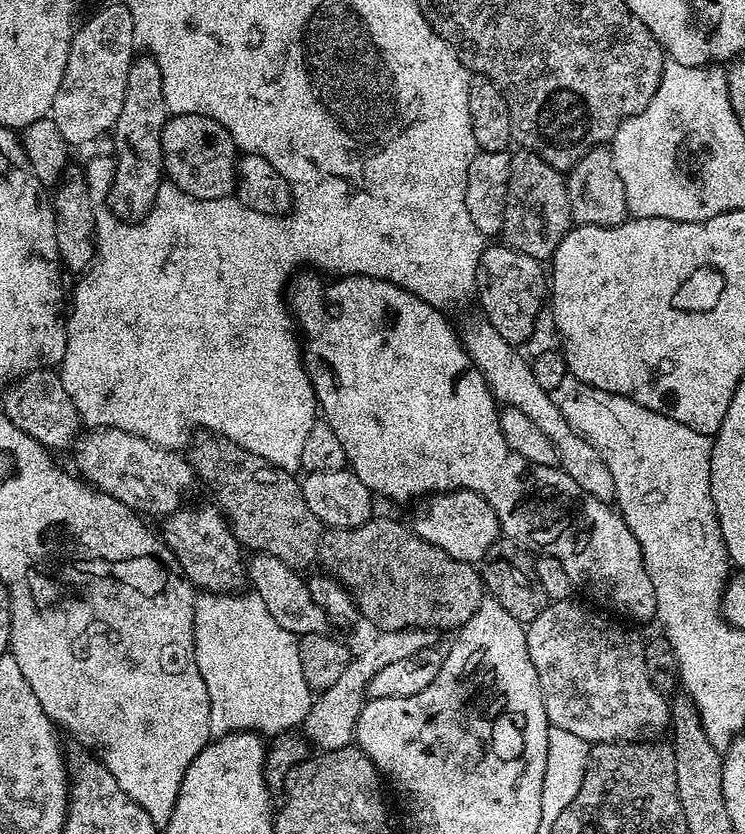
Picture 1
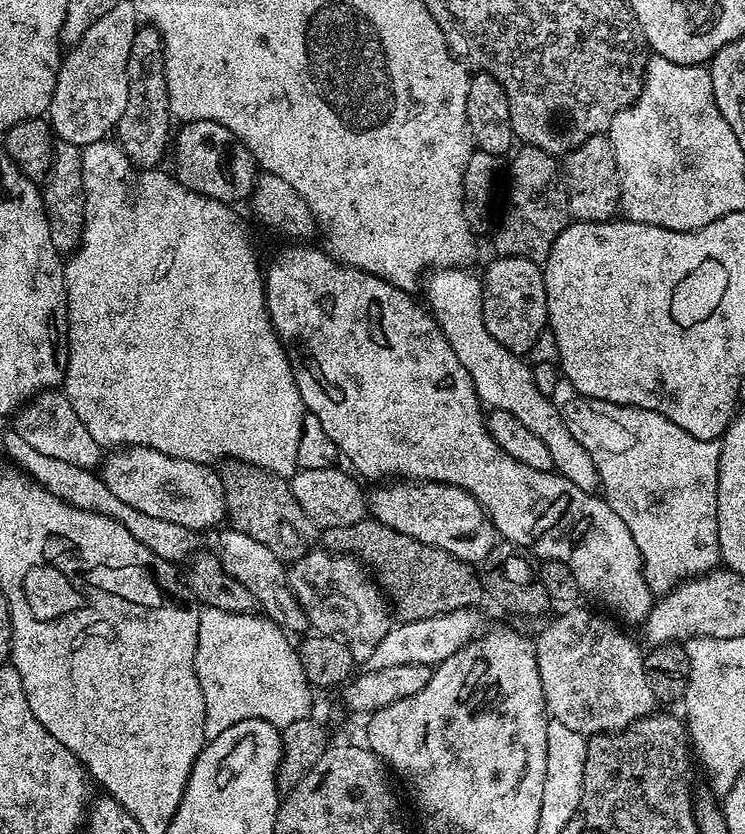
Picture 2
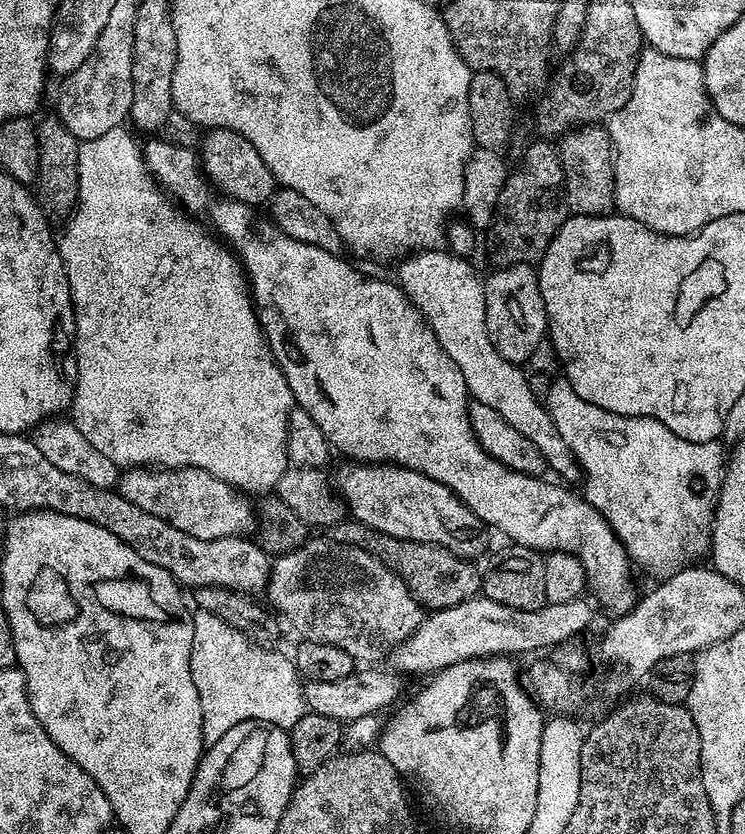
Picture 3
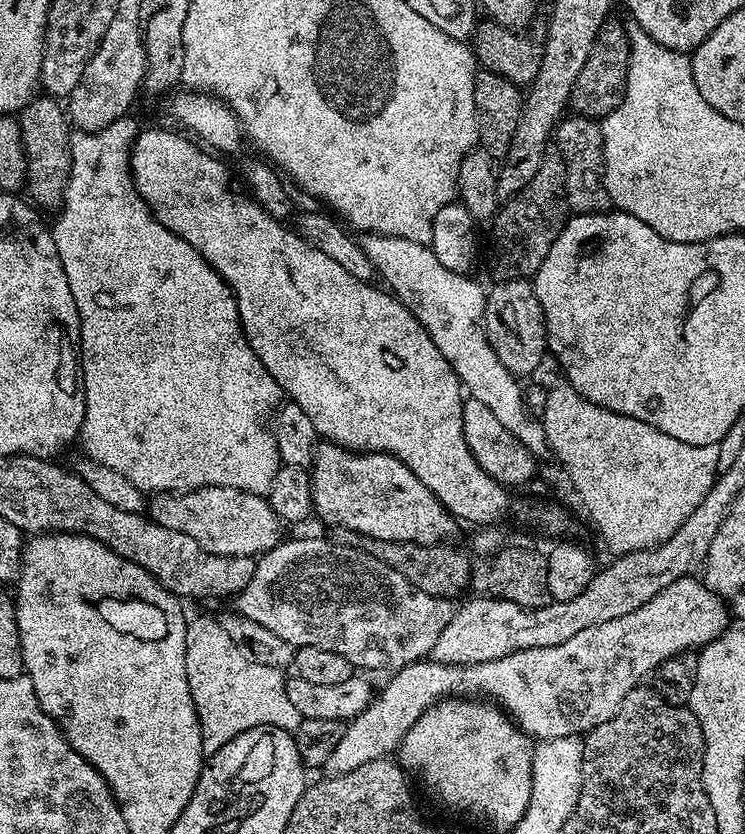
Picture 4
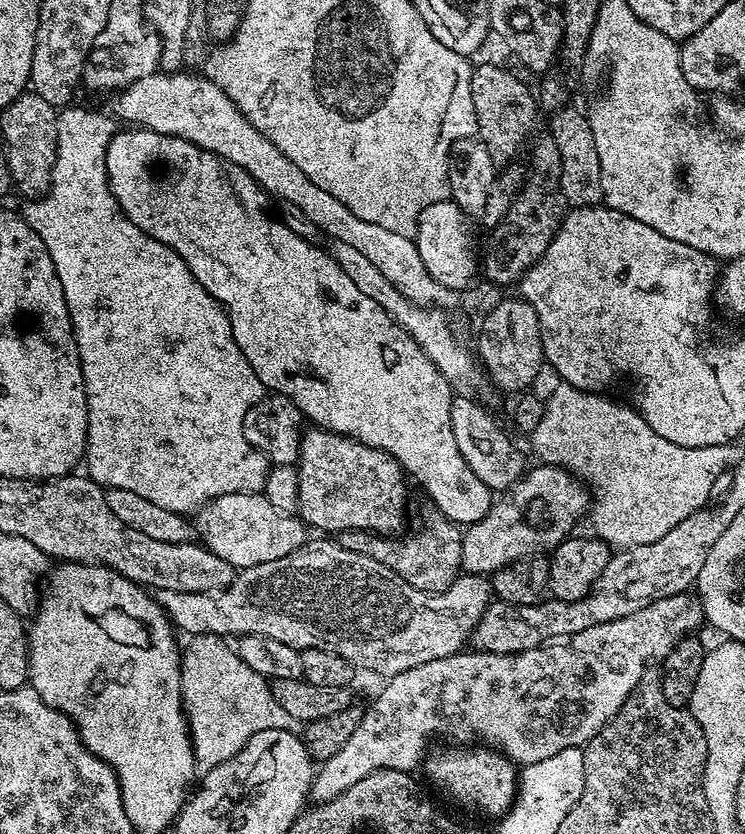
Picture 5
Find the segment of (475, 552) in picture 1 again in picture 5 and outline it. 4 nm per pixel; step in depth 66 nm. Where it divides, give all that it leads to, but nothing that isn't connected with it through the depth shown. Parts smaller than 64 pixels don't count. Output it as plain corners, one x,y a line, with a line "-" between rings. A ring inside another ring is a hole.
312,426
300,437
296,472
298,516
305,525
312,527
313,524
324,534
339,534
345,530
396,534
403,529
400,527
408,512
409,481
400,463
389,452
329,432
327,428

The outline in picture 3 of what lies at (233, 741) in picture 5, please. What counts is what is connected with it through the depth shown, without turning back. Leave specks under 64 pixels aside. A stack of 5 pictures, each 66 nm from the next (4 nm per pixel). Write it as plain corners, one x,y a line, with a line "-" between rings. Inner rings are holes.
209,612
193,615
194,646
190,674
202,702
205,745
218,742
230,726
259,722
291,730
306,711
302,677
295,663
268,646
257,646
234,626

